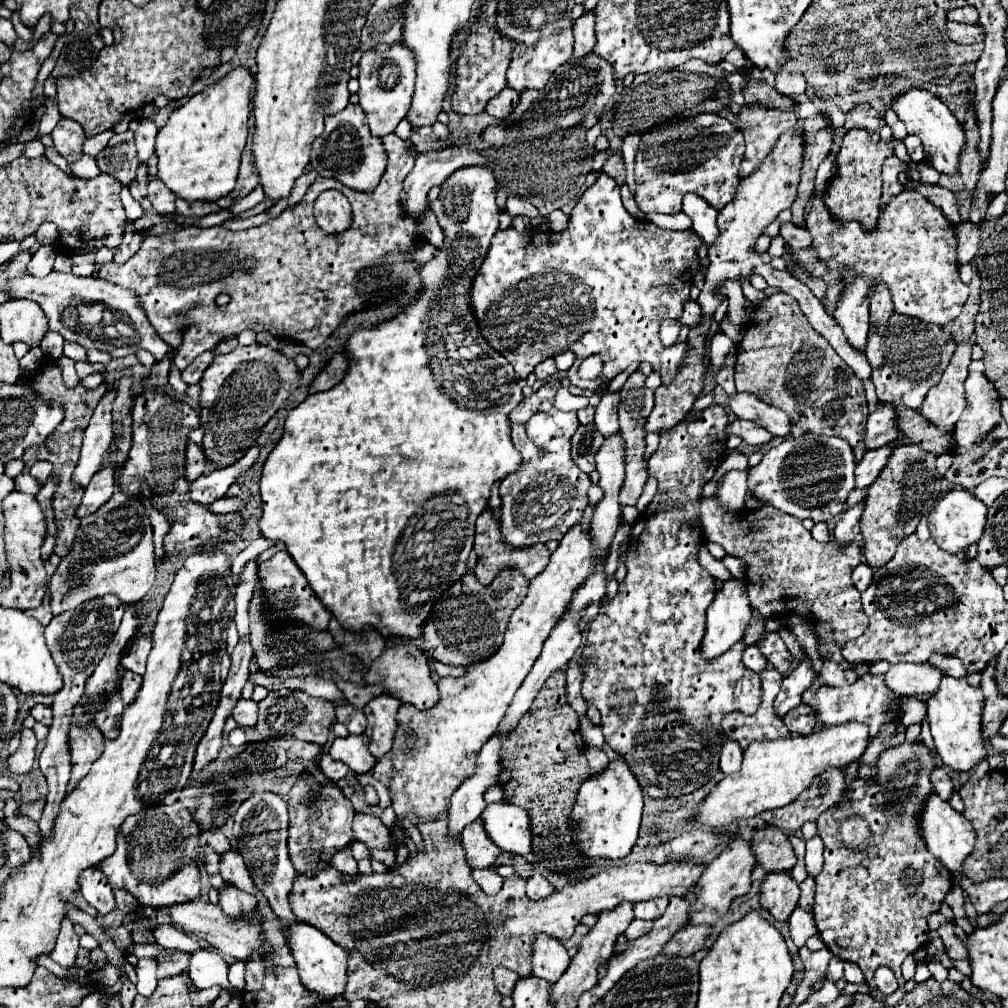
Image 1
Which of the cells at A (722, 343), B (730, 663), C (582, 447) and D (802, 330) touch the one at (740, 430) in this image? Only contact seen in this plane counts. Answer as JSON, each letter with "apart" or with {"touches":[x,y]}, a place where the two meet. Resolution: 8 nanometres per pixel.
{"A":"apart","B":{"touches":[726,430]},"C":"apart","D":"apart"}

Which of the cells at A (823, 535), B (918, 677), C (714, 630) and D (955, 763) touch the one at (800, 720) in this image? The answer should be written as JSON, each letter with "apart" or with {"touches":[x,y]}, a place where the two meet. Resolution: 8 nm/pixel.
{"A":"apart","B":"apart","C":"apart","D":"apart"}

